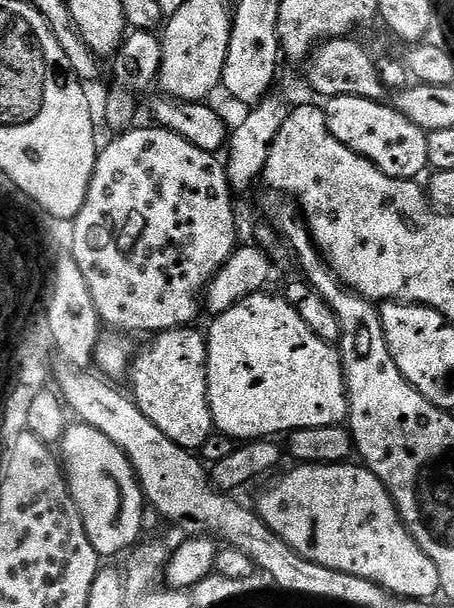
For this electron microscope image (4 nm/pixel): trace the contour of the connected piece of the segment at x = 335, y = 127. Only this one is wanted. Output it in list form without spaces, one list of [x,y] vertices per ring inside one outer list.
[[[355,95],[330,97],[323,105],[327,127],[331,135],[339,139],[339,143],[343,143],[363,159],[375,163],[375,167],[379,167],[383,175],[404,181],[420,178],[420,173],[430,168],[427,155],[429,134],[415,127],[415,123],[411,123],[392,104],[385,104],[384,100],[372,101]]]

